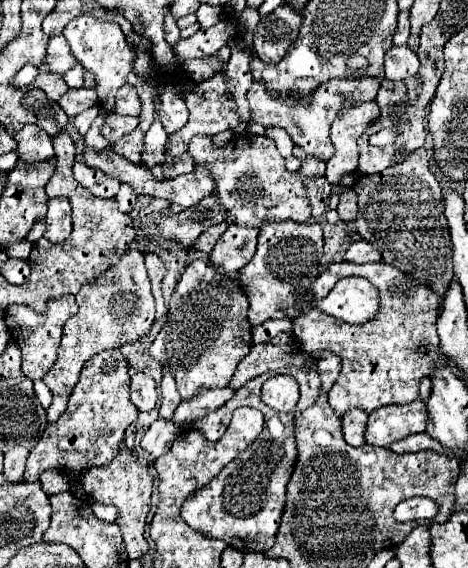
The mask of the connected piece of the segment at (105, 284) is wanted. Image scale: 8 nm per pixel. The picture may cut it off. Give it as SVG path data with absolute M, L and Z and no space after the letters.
M133 248L123 252L117 264L101 272L95 280L87 282L75 298L79 312L65 322L57 360L43 378L43 382L49 386L53 394L53 402L47 408L49 424L57 422L59 416L65 412L73 386L77 384L77 378L81 374L81 368L91 356L95 356L101 350L121 348L127 342L143 338L151 330L151 324L155 320L155 306L147 270L143 266L143 254Z

